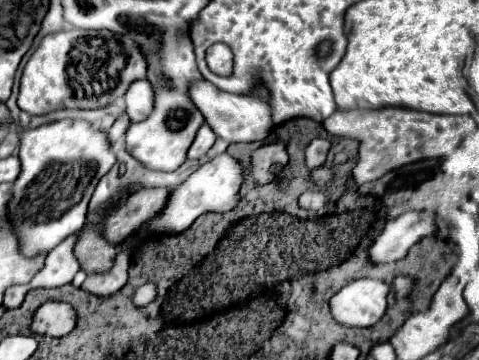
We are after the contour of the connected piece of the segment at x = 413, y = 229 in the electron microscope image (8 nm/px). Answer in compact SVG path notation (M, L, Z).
M405 212L387 222L385 230L377 236L377 242L373 242L373 250L369 254L373 262L401 260L415 242L435 234L435 230L437 218L431 212Z

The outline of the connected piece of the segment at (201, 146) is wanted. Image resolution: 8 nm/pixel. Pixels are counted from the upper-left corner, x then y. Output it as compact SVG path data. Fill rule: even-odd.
M203 124L201 126L201 130L197 132L197 138L195 138L195 142L193 142L193 146L189 148L189 158L191 160L197 160L197 158L201 158L211 146L213 146L213 142L215 142L215 134L213 134L213 130L207 126L207 124Z

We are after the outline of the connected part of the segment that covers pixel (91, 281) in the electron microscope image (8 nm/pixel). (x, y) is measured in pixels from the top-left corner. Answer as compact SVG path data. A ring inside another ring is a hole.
M119 254L115 260L115 266L109 274L103 276L87 276L83 282L83 290L97 296L113 296L127 284L127 272L129 272L129 254Z

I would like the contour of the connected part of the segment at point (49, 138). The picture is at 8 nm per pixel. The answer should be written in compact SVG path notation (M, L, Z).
M59 120L35 130L19 128L19 132L21 174L13 182L7 210L21 254L35 258L81 230L91 194L101 176L111 170L115 154L107 136L85 120Z

